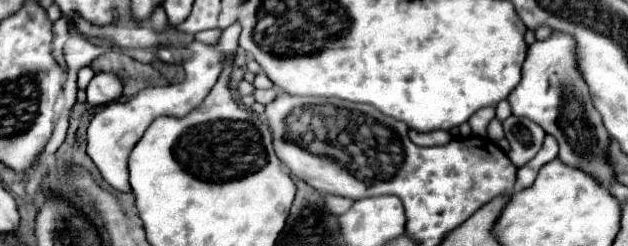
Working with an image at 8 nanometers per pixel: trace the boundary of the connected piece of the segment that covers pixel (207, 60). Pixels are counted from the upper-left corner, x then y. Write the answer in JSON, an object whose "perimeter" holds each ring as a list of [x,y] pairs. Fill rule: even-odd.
{"perimeter":[[[232,24],[222,32],[222,38],[218,44],[202,44],[202,42],[190,42],[186,48],[190,52],[190,58],[184,62],[186,70],[186,80],[180,84],[170,84],[170,86],[150,86],[140,90],[136,96],[132,96],[128,102],[110,102],[106,104],[90,122],[88,126],[88,156],[92,162],[98,166],[102,178],[120,192],[132,192],[130,182],[128,182],[128,156],[136,142],[142,138],[146,128],[160,116],[174,116],[174,118],[184,118],[190,114],[212,90],[216,84],[224,62],[228,58],[234,58],[234,52],[238,48],[238,34],[240,26]]]}

